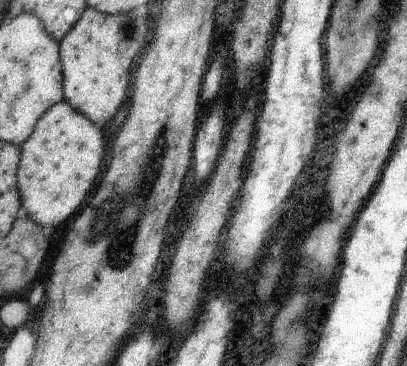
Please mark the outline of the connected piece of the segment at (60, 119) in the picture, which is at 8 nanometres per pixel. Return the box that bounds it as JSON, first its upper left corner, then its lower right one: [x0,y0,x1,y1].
[18,102,105,228]

